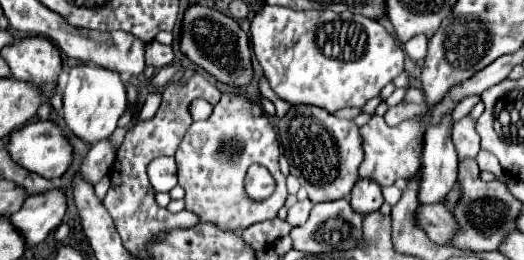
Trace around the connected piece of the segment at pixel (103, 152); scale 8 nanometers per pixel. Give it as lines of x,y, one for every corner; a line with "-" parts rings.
103,139
103,141
95,143
89,149
89,153
87,153
87,157
85,157
83,165
81,165
83,177
91,185
99,183
101,177
109,175
109,171
113,167
113,161
115,161
115,147
111,145
111,141
109,139

